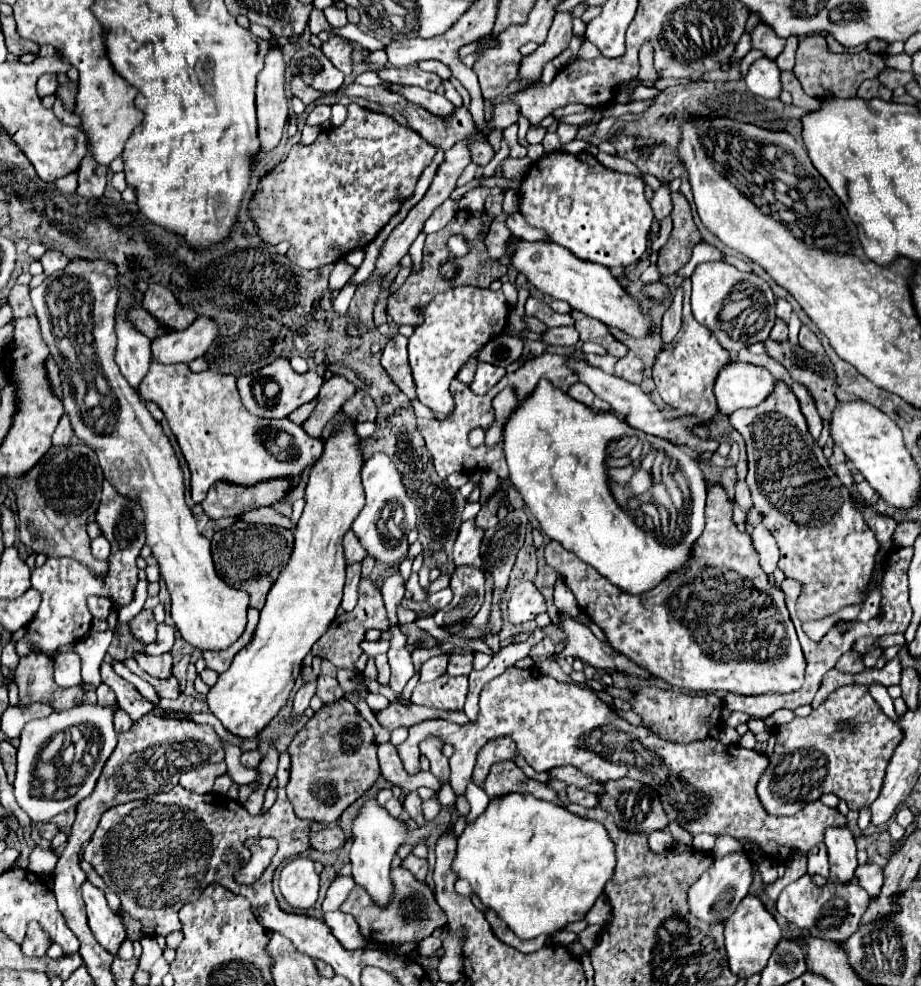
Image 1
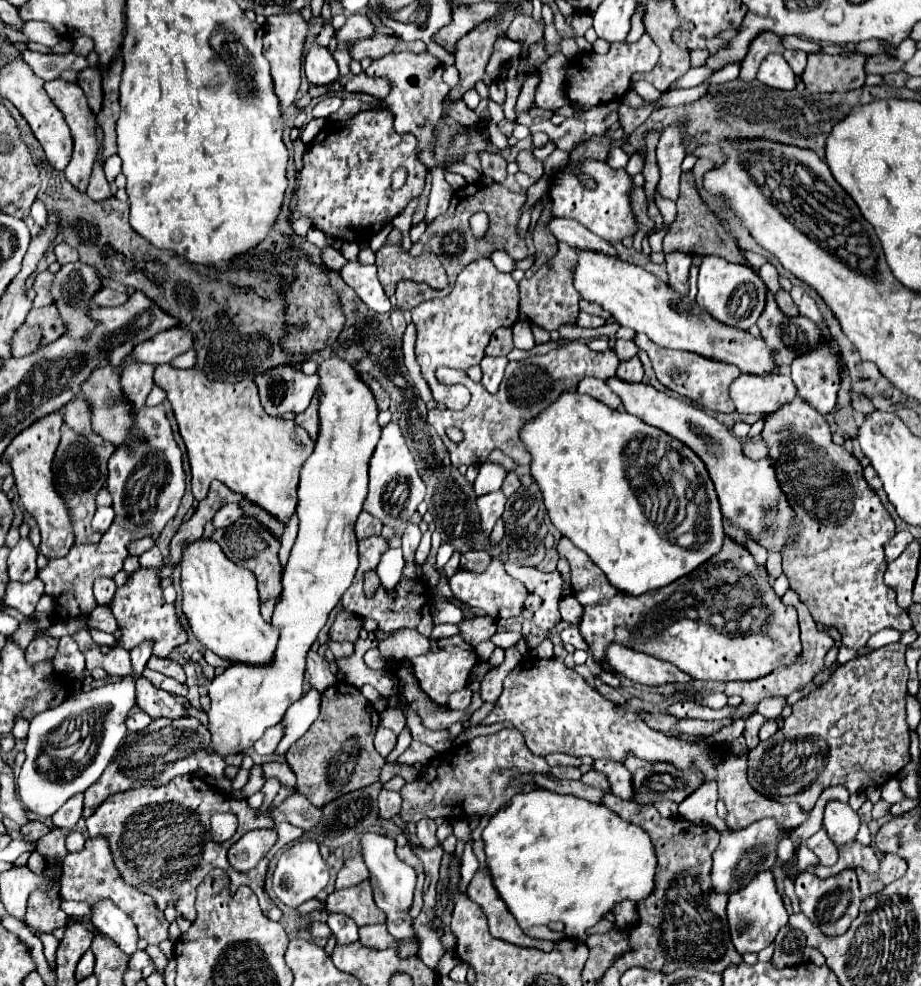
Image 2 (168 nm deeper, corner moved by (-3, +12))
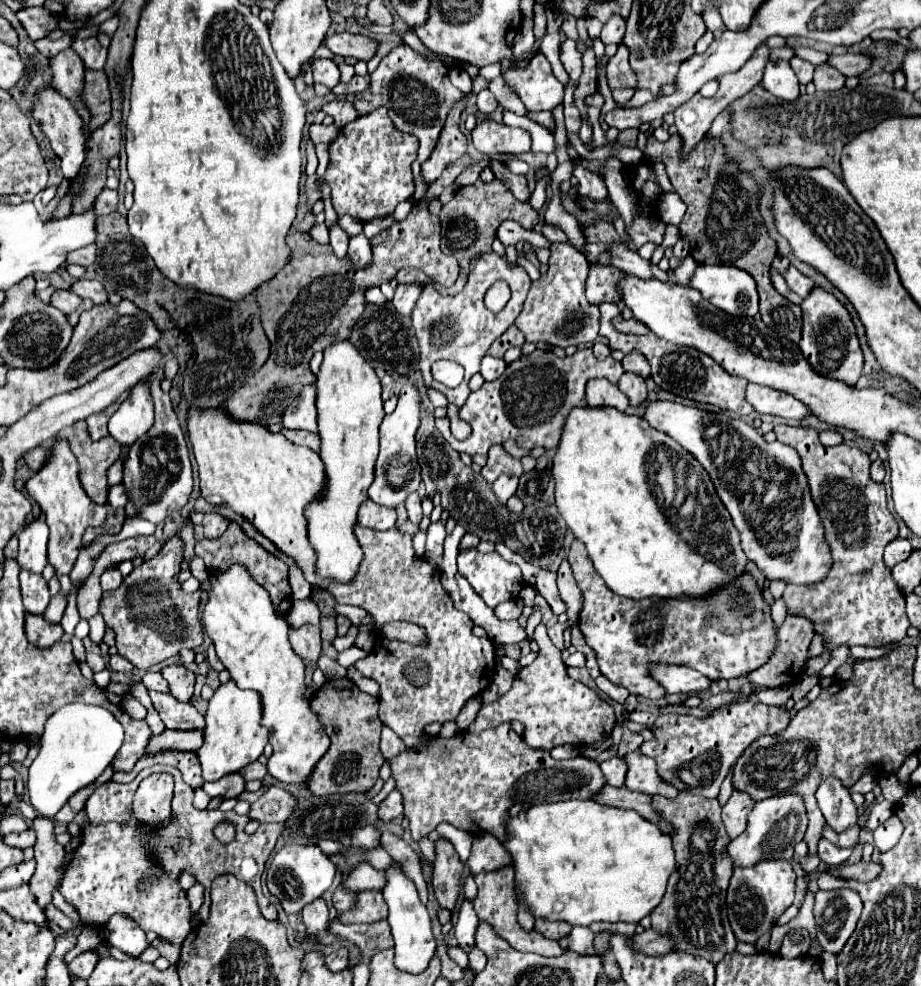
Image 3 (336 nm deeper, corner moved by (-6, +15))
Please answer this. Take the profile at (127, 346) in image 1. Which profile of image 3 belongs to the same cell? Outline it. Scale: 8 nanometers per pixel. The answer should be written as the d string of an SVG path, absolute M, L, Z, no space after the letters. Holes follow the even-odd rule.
M137 383L129 399L109 419L109 433L119 445L131 449L131 445L145 435L153 425L153 399L149 395L147 383Z

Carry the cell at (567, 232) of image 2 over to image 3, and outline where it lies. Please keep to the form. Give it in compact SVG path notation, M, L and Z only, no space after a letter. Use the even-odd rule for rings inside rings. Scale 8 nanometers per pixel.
M623 243L613 245L611 259L613 259L613 267L625 271L627 275L633 275L633 277L639 277L639 279L653 279L651 261L641 259L639 253L629 251Z

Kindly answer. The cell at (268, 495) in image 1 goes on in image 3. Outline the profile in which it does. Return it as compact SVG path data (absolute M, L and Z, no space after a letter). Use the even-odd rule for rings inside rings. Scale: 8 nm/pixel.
M171 537L161 551L135 567L115 591L105 591L101 599L101 615L105 625L115 631L115 645L119 655L129 659L137 669L149 667L177 655L183 647L203 645L203 627L199 621L201 593L183 593L177 581L179 565L183 561L183 541Z

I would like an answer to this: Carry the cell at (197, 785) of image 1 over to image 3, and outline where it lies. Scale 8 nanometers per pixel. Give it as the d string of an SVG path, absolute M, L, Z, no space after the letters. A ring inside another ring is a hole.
M255 761L255 763L247 765L247 769L245 769L245 771L241 771L241 775L243 775L247 781L251 781L251 779L259 779L259 781L263 781L263 777L267 775L267 769L265 769L265 765L263 765L263 763Z

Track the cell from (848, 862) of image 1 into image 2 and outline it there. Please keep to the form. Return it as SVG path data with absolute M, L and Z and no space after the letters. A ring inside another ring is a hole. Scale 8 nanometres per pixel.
M828 802L824 810L824 828L836 848L852 844L856 840L860 820L858 814L842 802Z

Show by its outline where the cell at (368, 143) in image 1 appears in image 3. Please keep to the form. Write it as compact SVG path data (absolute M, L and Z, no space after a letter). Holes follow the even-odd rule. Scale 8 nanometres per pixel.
M385 107L345 125L329 147L331 163L323 177L331 185L337 215L351 215L363 223L391 215L401 201L413 195L411 163L417 159L417 147L417 137L397 131Z

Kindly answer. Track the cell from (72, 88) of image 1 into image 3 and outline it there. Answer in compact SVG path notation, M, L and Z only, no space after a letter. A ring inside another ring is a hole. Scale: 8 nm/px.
M85 69L83 79L83 103L91 113L89 129L95 131L111 119L111 91L105 71Z

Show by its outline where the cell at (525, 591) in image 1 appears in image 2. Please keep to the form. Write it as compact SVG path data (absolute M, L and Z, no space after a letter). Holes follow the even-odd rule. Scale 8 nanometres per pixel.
M492 560L492 564L488 566L488 570L484 574L472 574L466 570L458 570L450 580L450 590L454 592L454 596L458 596L464 604L476 608L476 610L484 610L488 612L492 618L518 618L524 612L524 602L528 598L528 590L524 588L522 582L514 580L512 576L506 574L504 566L500 560Z

